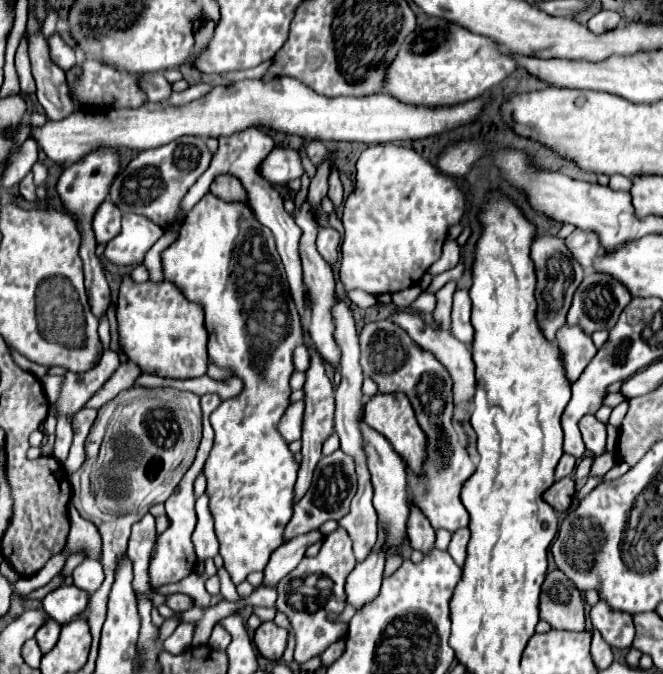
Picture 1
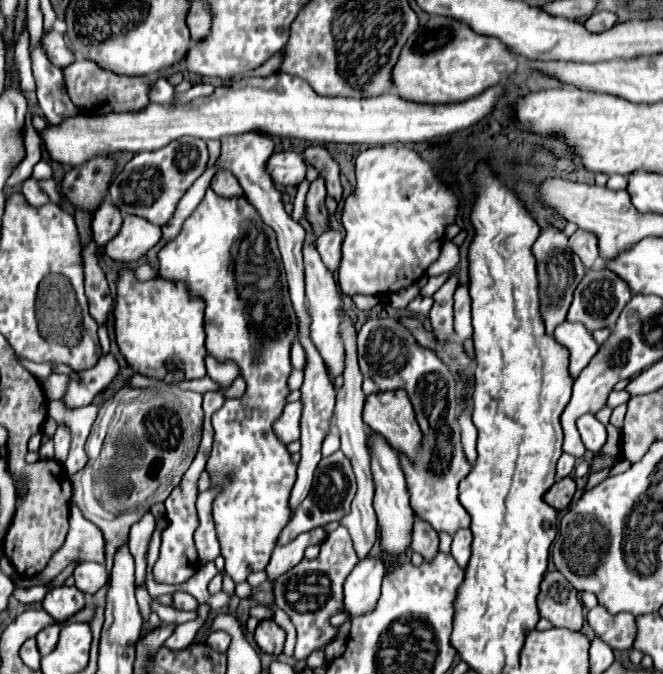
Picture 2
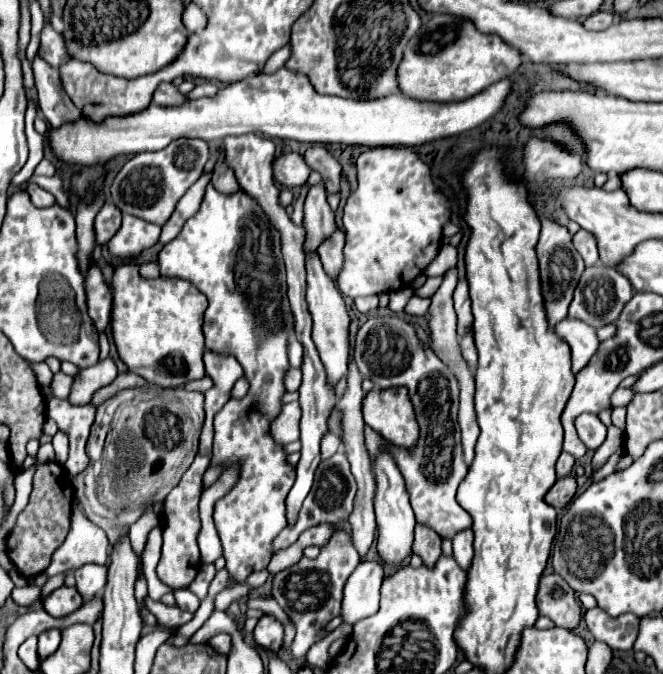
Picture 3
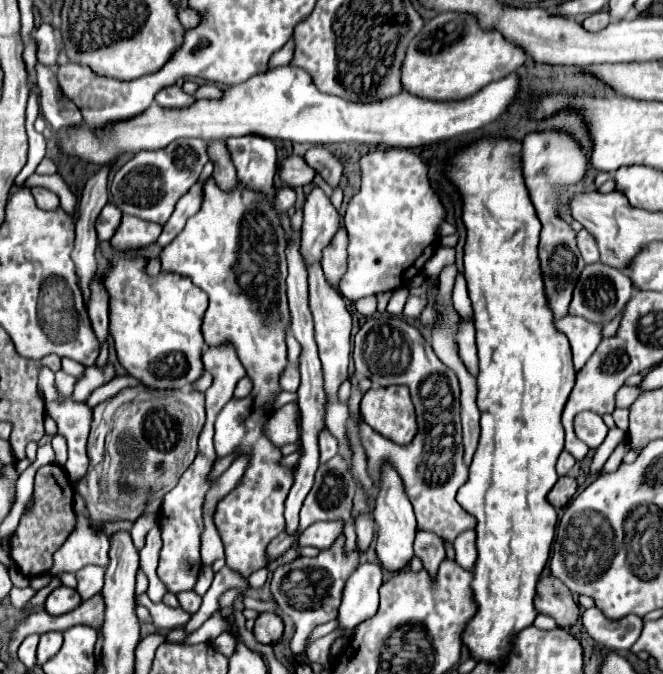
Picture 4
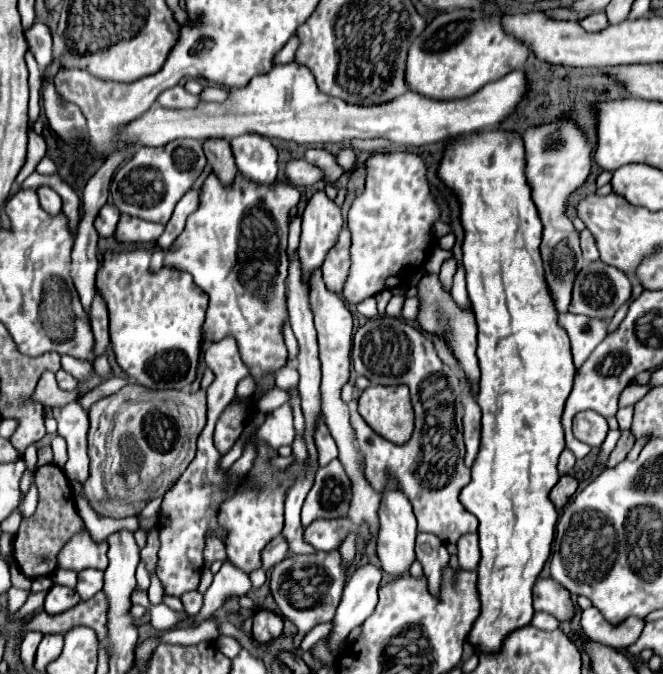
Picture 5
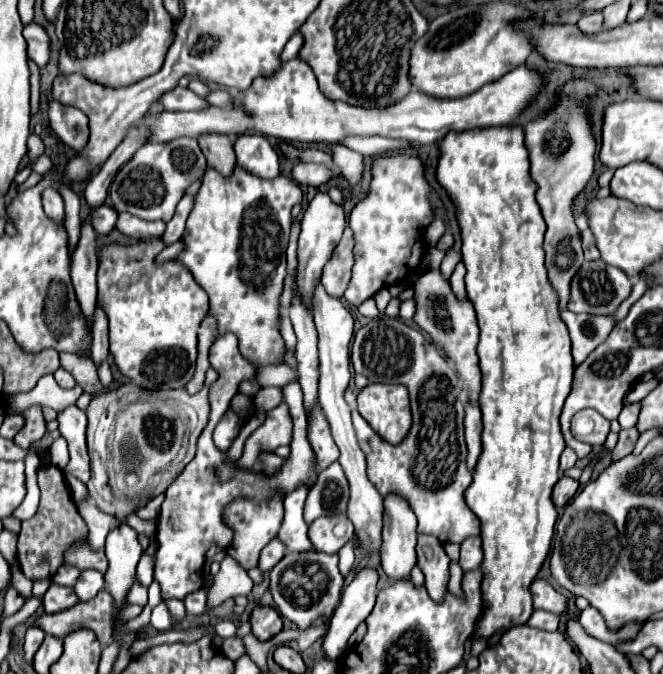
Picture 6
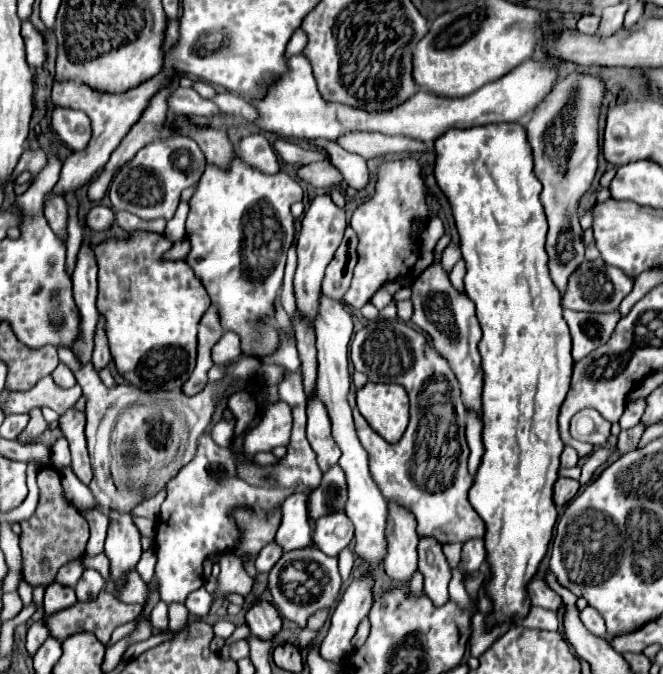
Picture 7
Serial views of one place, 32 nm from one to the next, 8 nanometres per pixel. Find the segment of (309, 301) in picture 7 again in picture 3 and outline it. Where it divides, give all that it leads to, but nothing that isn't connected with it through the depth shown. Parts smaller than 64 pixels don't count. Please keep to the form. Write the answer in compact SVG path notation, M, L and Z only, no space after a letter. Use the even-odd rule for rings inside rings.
M314 184L308 190L304 202L304 230L306 230L306 244L304 250L318 250L318 244L328 232L334 232L334 212L326 202L326 190L322 184Z

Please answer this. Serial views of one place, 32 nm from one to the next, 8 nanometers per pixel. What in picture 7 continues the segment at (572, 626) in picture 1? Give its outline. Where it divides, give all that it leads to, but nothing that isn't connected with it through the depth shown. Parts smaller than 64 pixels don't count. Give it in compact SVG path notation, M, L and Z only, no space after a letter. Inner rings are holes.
M540 578L532 580L532 584L528 586L528 592L532 598L532 606L540 606L540 608L554 610L554 612L562 608L562 598Z

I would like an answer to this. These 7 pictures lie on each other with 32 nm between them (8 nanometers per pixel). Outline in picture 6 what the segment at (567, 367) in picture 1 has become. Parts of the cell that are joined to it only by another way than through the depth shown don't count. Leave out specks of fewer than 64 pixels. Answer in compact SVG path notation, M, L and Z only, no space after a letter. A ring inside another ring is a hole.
M564 310L560 318L570 332L572 356L576 366L582 364L588 358L588 354L598 344L602 344L602 340L606 340L614 328L612 316L584 316L584 314L574 314Z

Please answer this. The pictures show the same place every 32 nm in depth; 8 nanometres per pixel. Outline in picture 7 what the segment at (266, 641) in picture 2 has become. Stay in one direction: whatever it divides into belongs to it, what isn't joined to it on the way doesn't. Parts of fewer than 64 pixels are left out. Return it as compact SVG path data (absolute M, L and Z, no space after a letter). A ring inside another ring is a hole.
M268 602L254 604L246 614L246 622L248 622L252 634L260 640L274 638L282 628L282 618L280 618L278 610Z

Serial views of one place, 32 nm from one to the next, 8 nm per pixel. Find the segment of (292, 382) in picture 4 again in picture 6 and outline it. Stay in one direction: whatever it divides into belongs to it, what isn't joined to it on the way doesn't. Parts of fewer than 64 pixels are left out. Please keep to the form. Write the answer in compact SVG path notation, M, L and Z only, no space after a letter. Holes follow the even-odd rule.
M280 364L280 366L266 366L258 372L258 382L262 386L288 386L288 382L294 382L294 378L298 378L296 368L288 366L288 364Z

